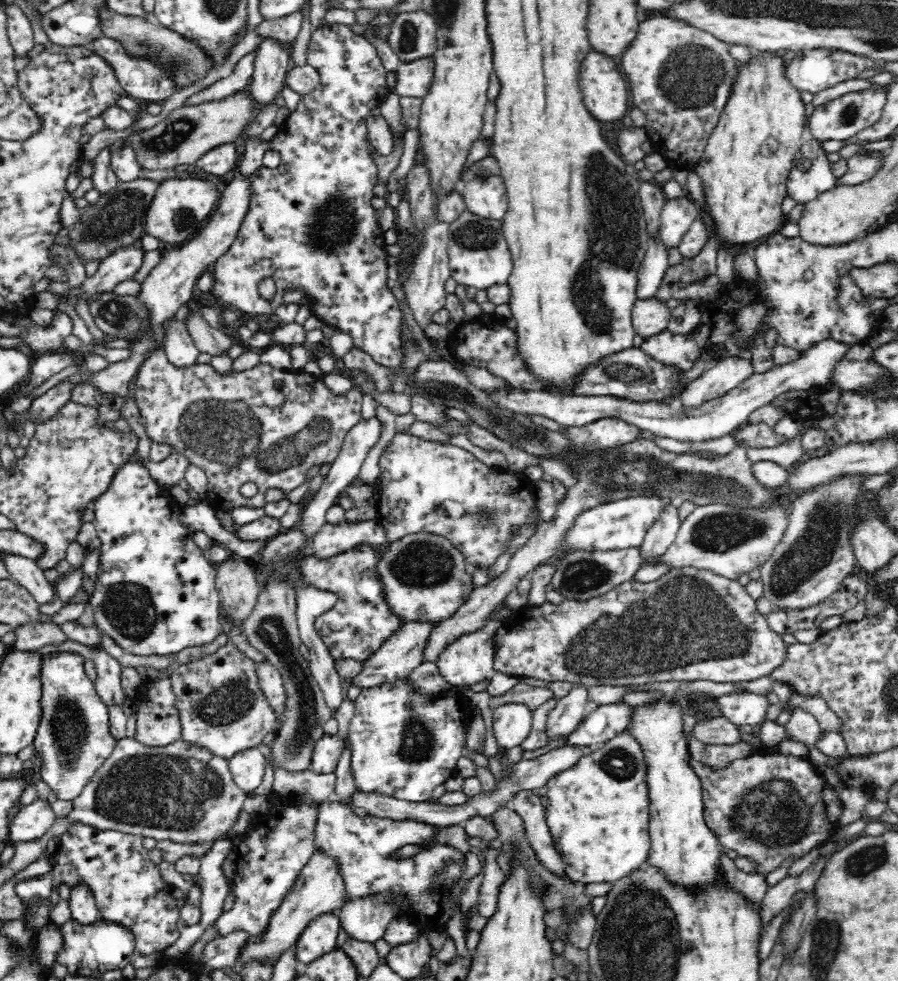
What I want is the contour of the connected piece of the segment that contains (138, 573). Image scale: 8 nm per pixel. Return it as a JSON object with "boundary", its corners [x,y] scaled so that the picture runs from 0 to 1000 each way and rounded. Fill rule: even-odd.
{"boundary":[[[143,472],[130,481],[127,488],[125,501],[121,504],[114,505],[106,512],[106,534],[112,552],[112,568],[110,584],[107,590],[107,599],[98,613],[105,621],[105,631],[109,635],[109,639],[118,646],[122,646],[129,655],[131,655],[140,665],[145,667],[154,667],[154,669],[165,669],[168,667],[185,667],[187,669],[195,668],[204,661],[209,659],[220,659],[226,655],[235,654],[239,649],[247,645],[244,628],[246,625],[246,609],[239,597],[242,579],[239,575],[234,574],[232,569],[220,559],[214,550],[215,542],[202,533],[198,524],[192,521],[192,515],[195,511],[189,507],[189,502],[176,494],[165,482],[165,478],[156,472]]]}

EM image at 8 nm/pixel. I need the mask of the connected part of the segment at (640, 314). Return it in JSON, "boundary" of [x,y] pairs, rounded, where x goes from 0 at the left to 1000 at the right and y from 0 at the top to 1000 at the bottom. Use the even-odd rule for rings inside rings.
{"boundary":[[[736,303],[709,304],[704,310],[703,325],[707,337],[714,344],[726,343],[731,338],[739,343],[746,324],[747,316]]]}

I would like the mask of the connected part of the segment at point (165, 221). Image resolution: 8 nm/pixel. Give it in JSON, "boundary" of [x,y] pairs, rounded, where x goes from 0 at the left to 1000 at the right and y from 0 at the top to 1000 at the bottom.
{"boundary":[[[205,181],[185,183],[177,189],[170,202],[169,214],[165,216],[161,236],[177,245],[194,249],[207,245],[238,217],[245,202],[238,182]]]}

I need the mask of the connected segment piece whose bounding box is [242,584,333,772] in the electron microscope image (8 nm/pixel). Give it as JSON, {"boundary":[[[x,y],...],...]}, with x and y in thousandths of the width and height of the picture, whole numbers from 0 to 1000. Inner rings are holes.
{"boundary":[[[304,595],[290,600],[282,624],[269,634],[280,657],[290,663],[315,689],[317,714],[301,759],[307,783],[318,787],[336,787],[346,783],[352,757],[362,749],[361,738],[371,731],[361,715],[355,695],[347,689],[345,678],[332,660],[335,650],[331,615],[332,610],[318,595]]]}

